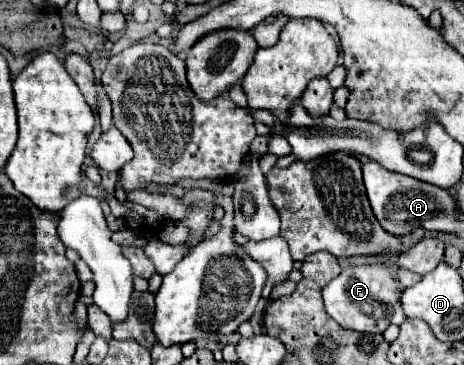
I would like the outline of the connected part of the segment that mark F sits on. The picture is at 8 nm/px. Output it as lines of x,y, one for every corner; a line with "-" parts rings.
351,266
343,270
323,288
323,300
327,314
337,320
343,328
381,334
389,324
403,324
405,314
399,302
399,286
389,266

